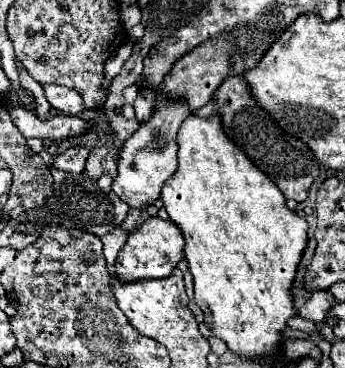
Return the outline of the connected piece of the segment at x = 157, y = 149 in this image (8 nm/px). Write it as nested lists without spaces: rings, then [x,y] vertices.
[[[160,97],[156,113],[150,117],[150,121],[142,123],[140,129],[126,139],[124,151],[118,163],[118,175],[112,183],[112,191],[126,201],[130,207],[146,207],[154,203],[160,197],[160,187],[162,183],[172,177],[172,173],[178,167],[176,161],[176,151],[178,151],[178,129],[182,121],[190,115],[188,103],[182,99],[170,99],[170,97]]]

